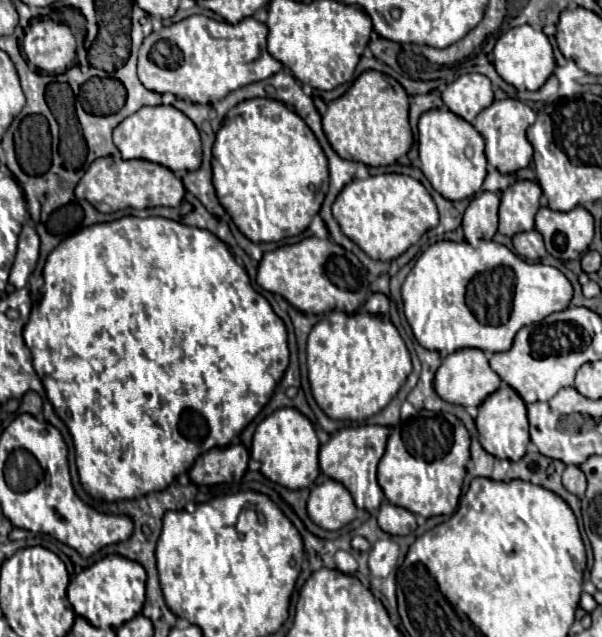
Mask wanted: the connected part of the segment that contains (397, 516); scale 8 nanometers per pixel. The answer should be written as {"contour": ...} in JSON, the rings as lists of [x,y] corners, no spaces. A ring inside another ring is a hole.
{"contour":[[[391,503],[381,505],[377,521],[379,521],[379,527],[391,535],[409,535],[417,529],[415,515],[407,509],[391,505]]]}

